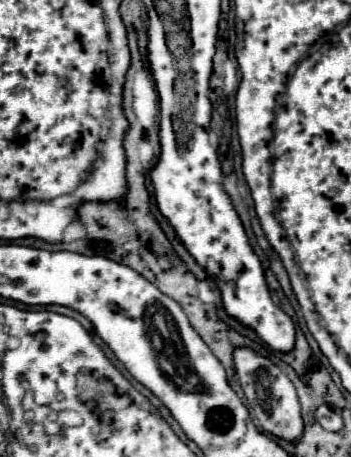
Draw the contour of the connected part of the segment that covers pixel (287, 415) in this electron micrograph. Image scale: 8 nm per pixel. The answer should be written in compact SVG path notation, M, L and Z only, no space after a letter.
M247 347L237 349L233 357L235 357L235 369L237 369L239 383L263 431L279 439L285 439L285 441L297 441L303 435L305 423L301 419L301 405L299 405L297 391L293 383L287 379L287 375L279 367L275 367L269 359L257 355L255 351Z

